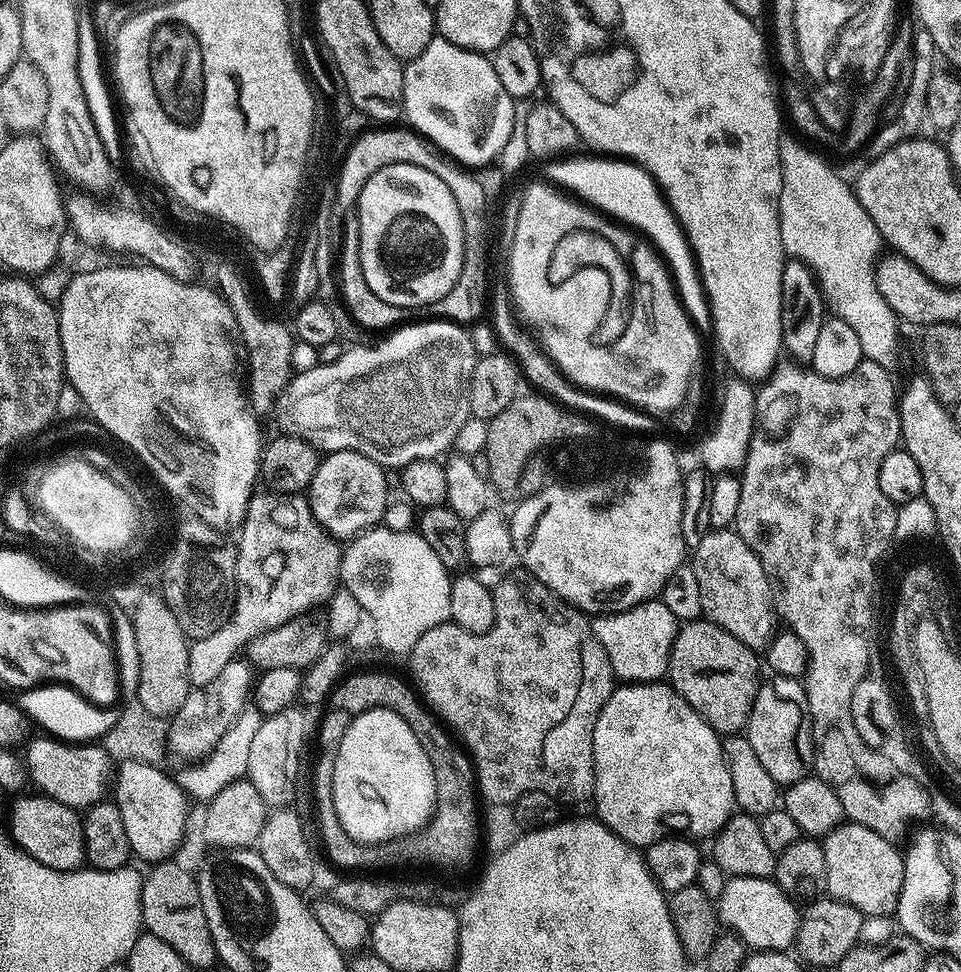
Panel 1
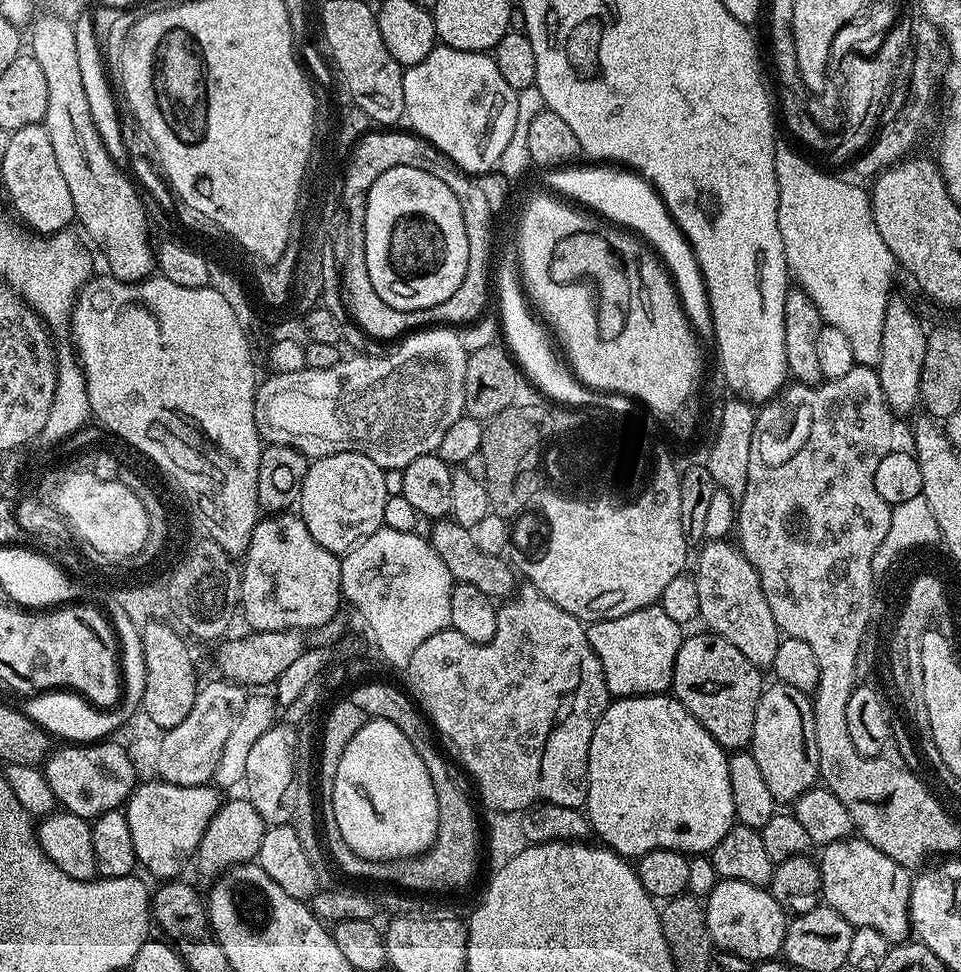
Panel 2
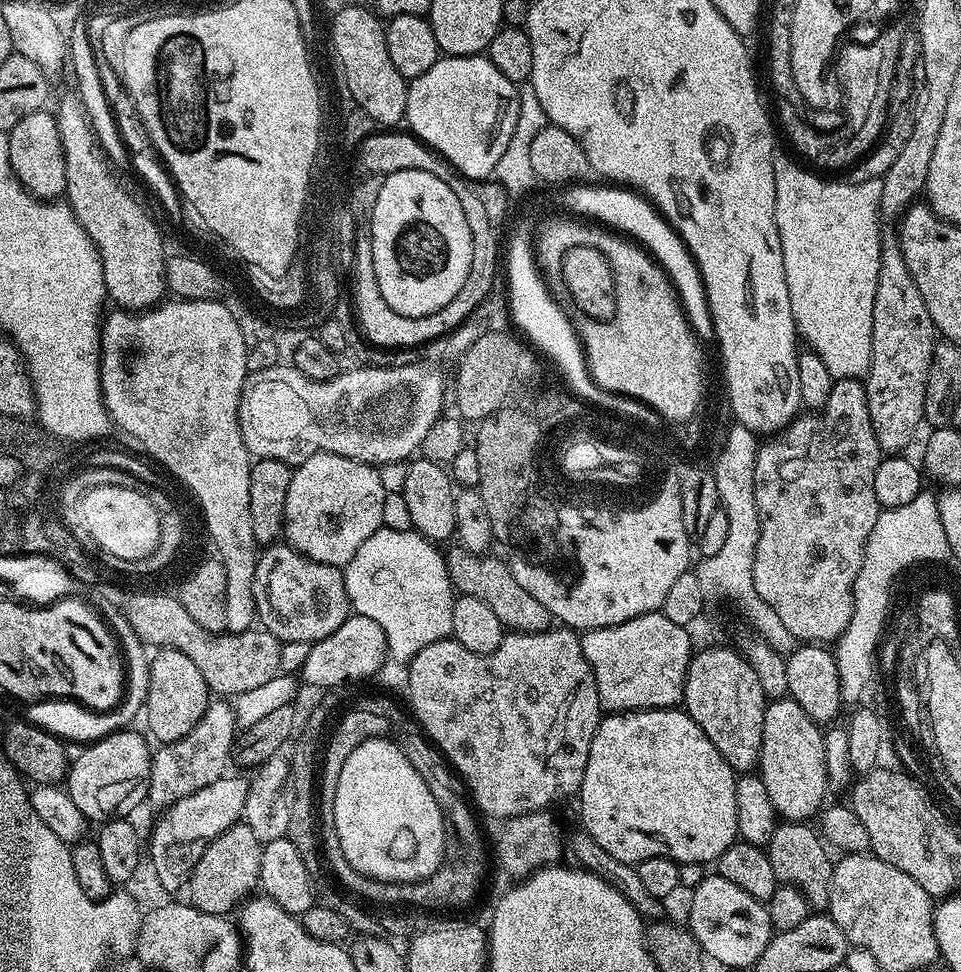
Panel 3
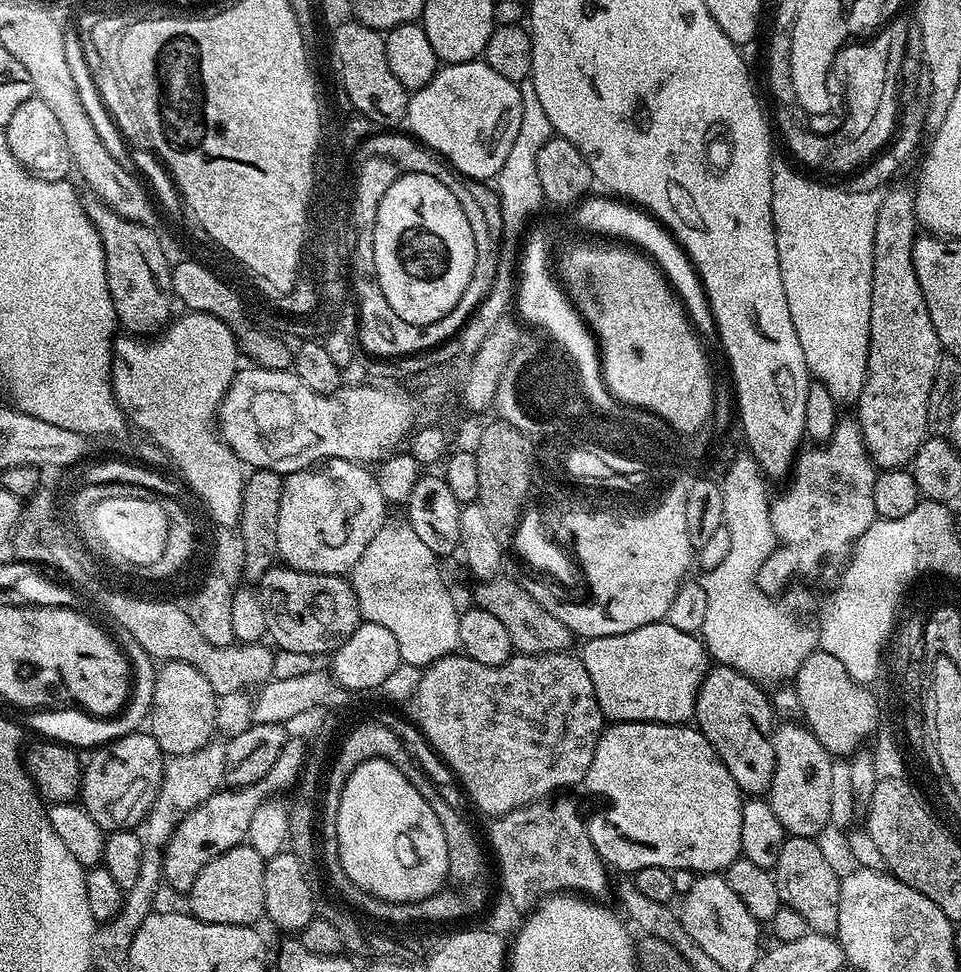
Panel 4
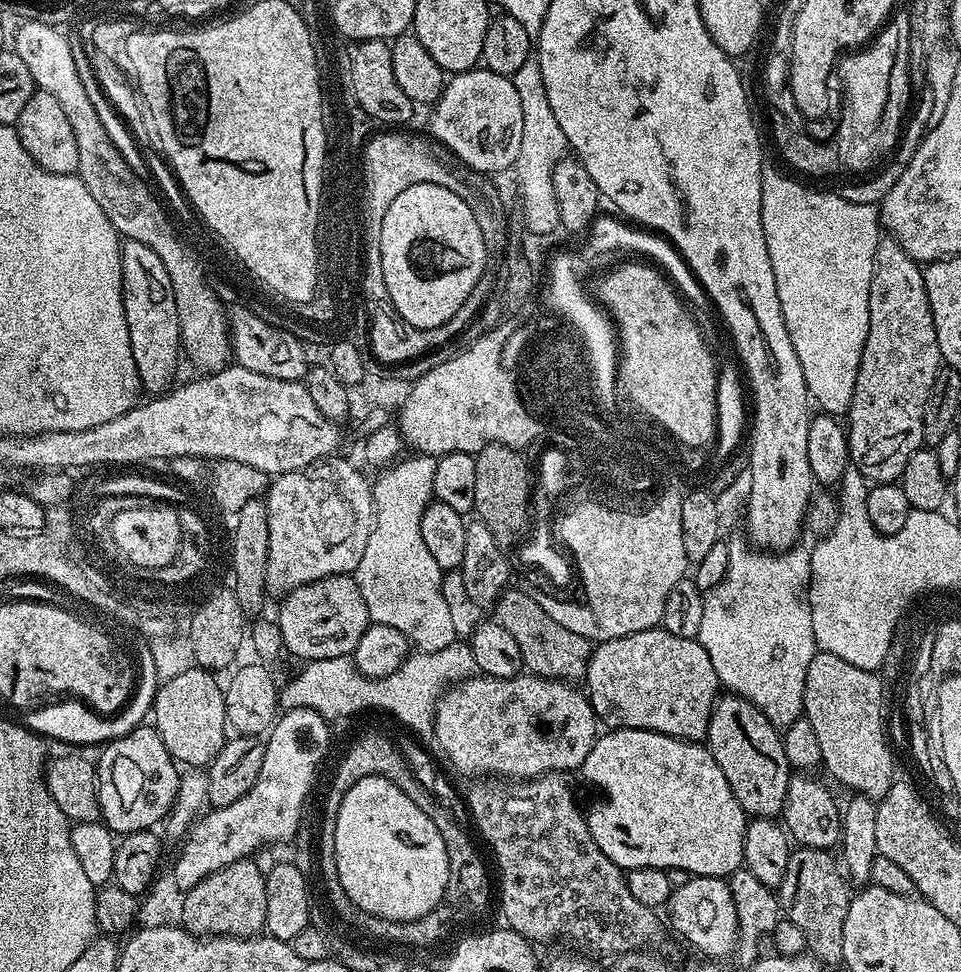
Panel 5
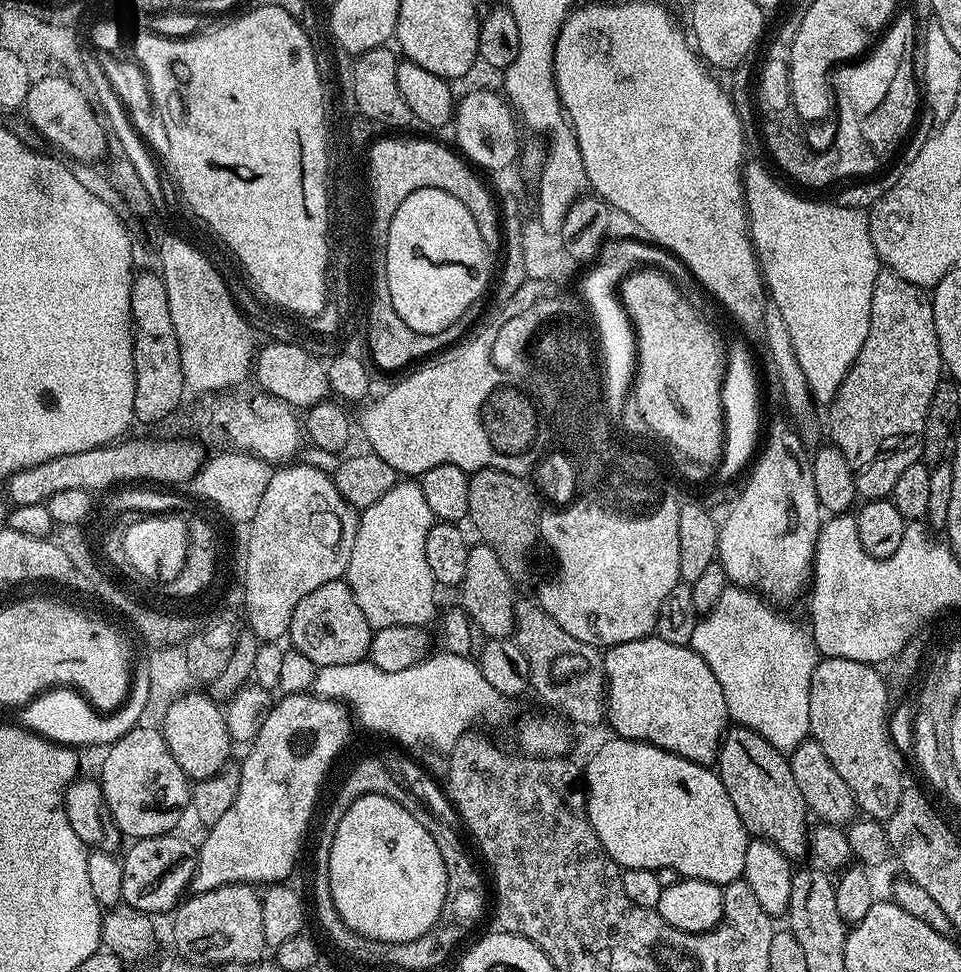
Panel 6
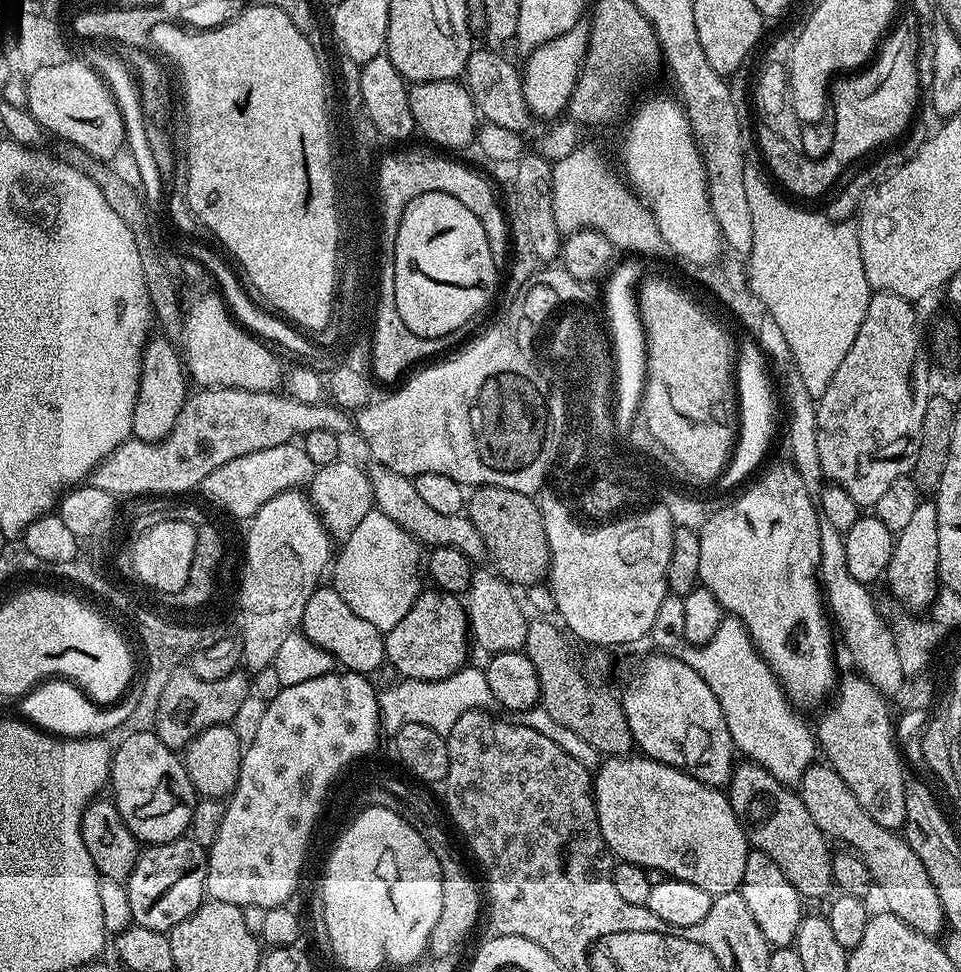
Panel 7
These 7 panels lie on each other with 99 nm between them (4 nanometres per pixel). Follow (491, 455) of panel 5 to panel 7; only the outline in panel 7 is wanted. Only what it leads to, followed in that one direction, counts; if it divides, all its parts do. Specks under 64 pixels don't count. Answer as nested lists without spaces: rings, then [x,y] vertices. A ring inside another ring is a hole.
[[[481,485],[471,491],[466,502],[466,514],[482,536],[485,549],[495,562],[495,569],[509,584],[519,588],[534,586],[547,579],[552,552],[546,539],[540,505],[533,497],[504,487]]]

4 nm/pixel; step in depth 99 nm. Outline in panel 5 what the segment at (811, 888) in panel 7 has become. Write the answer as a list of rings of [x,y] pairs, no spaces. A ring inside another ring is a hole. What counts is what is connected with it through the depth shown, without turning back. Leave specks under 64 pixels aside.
[[[724,694],[716,701],[710,714],[706,746],[714,754],[714,762],[722,766],[738,806],[752,818],[776,818],[783,813],[786,790],[794,775],[788,767],[781,733],[746,698]]]

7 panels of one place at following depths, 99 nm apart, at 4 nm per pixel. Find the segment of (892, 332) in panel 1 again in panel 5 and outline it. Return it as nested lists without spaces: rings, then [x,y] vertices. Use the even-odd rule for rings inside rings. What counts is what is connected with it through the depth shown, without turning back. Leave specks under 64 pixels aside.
[[[765,166],[762,170],[762,234],[766,234],[766,250],[770,254],[770,266],[774,266],[774,286],[778,286],[782,318],[786,322],[790,342],[794,342],[798,362],[802,362],[802,374],[806,378],[808,395],[821,413],[828,413],[837,418],[843,417],[854,398],[854,382],[858,378],[858,366],[862,362],[862,350],[866,346],[866,334],[870,326],[870,278],[874,274],[874,250],[878,250],[878,242],[882,239],[879,207],[874,204],[846,202],[846,198],[842,198],[836,190],[819,192],[816,188],[807,188],[806,185],[783,176],[778,169]]]

